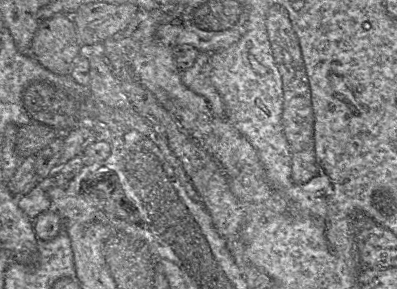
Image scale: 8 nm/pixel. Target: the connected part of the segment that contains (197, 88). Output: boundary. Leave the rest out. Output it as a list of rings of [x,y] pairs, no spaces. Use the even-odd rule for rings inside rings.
[[[200,51],[193,66],[185,71],[180,71],[181,80],[187,88],[207,100],[213,115],[225,117],[224,101],[209,81],[210,54]]]

